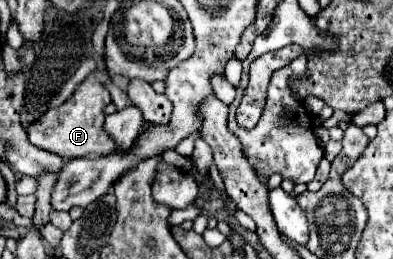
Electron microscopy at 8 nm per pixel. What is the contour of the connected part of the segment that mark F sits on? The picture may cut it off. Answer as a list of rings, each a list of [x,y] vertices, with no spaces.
[[[96,72],[88,74],[86,80],[78,84],[74,94],[58,108],[50,108],[38,122],[30,124],[26,128],[28,140],[42,150],[54,152],[62,156],[64,160],[72,158],[92,158],[92,156],[102,156],[110,154],[114,150],[112,140],[104,134],[104,108],[110,104],[110,92],[106,86],[96,78]]]

